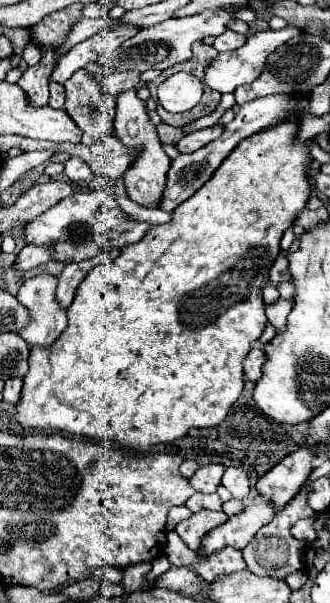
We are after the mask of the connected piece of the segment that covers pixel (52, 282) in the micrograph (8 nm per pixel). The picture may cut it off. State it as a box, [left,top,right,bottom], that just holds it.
[16,274,68,346]

